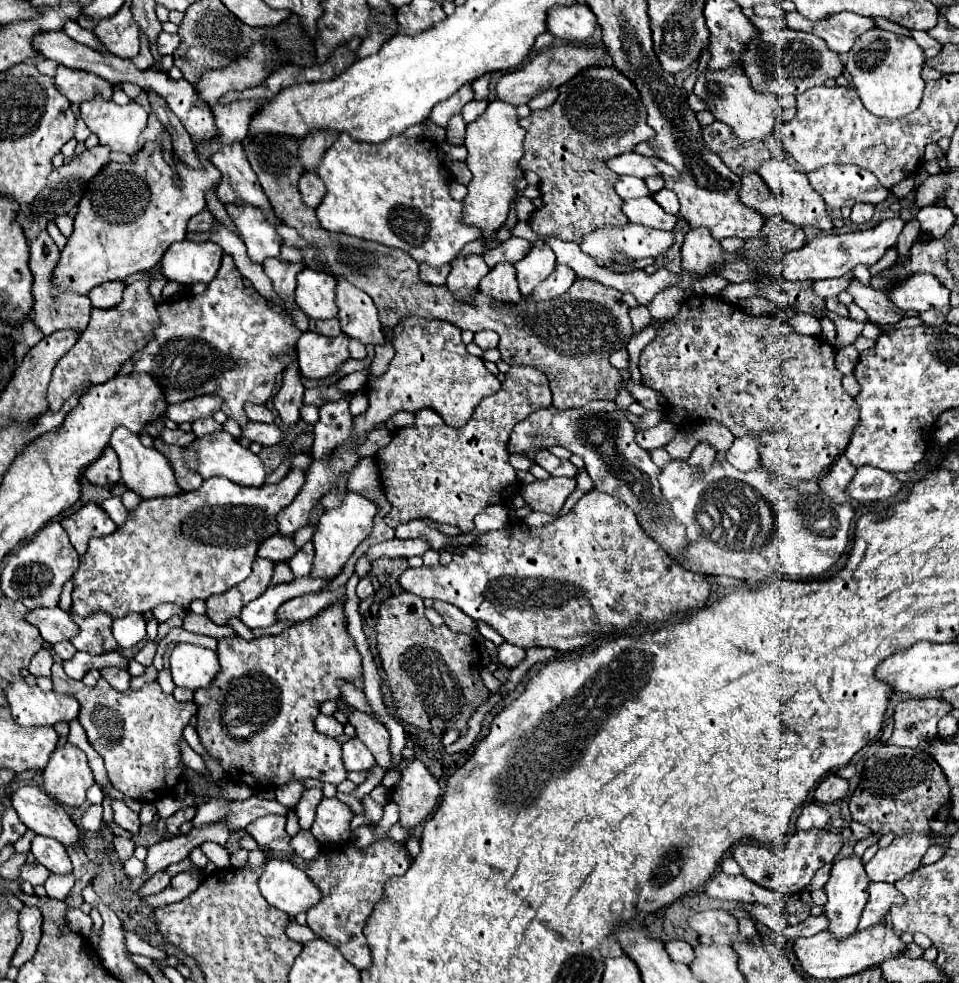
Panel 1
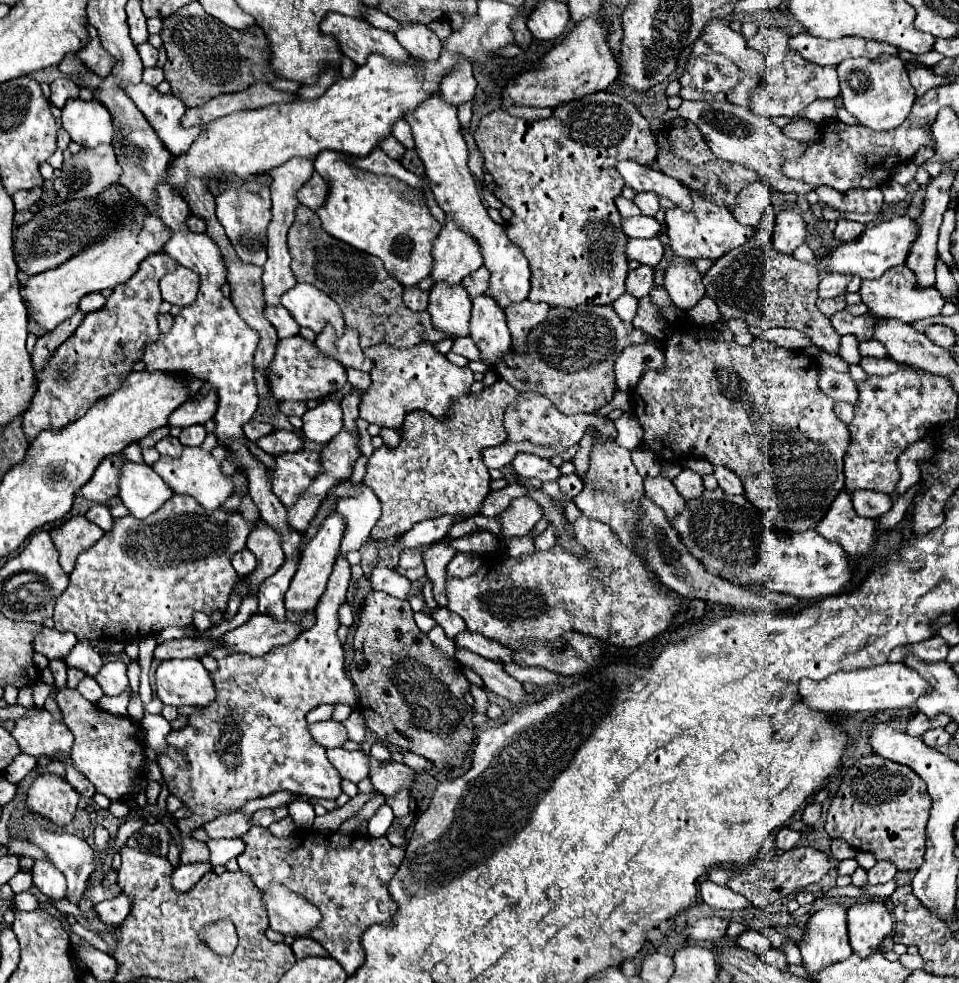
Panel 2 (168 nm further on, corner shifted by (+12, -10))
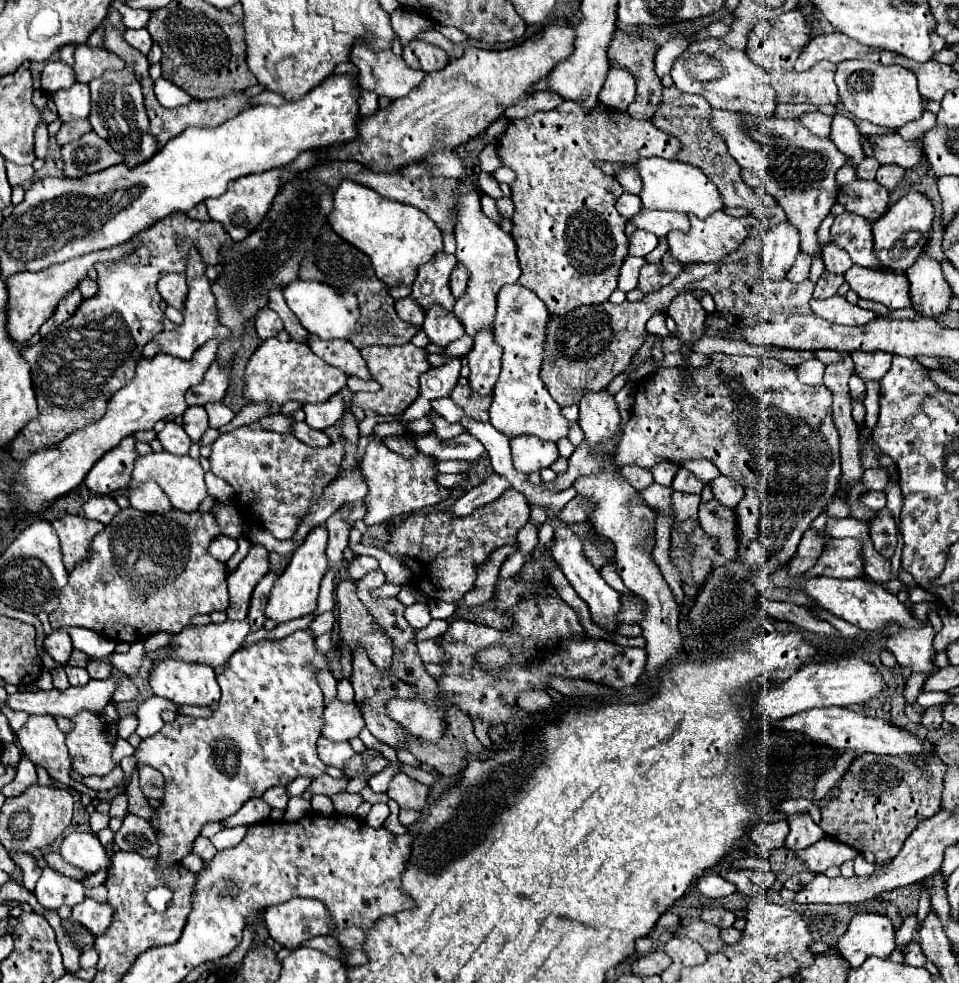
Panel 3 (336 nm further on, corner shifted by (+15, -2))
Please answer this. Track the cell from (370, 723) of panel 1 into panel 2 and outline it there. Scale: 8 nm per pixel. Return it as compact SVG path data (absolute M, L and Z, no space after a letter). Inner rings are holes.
M370 759L370 781L384 797L394 797L398 791L414 787L414 771L402 763L378 763Z

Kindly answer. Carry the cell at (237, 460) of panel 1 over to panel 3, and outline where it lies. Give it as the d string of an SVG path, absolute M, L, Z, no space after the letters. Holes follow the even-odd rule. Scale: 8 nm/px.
M167 451L161 453L149 453L145 457L139 457L135 461L135 469L133 469L133 483L129 485L139 485L145 479L155 479L159 483L159 487L169 495L171 503L175 509L181 511L197 511L197 507L201 505L201 501L209 495L207 493L207 485L203 481L203 467L199 463L199 459L193 459L189 455L171 455Z

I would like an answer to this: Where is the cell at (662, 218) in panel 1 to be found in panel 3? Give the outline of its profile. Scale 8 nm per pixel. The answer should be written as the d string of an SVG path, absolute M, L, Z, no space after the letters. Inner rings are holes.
M641 209L629 219L637 229L665 237L669 231L689 231L689 217L685 213L673 213L663 209Z

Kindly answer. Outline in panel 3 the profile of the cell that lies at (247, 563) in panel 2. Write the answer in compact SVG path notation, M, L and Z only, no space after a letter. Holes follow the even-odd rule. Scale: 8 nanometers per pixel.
M219 535L209 545L209 553L213 553L215 559L221 559L223 563L227 563L235 555L235 551L237 551L237 539L225 537L225 535Z

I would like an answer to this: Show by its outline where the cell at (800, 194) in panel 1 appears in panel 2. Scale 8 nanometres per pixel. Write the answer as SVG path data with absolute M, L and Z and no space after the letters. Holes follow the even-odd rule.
M784 209L778 213L774 231L774 249L784 255L792 255L798 245L804 243L806 225L796 209Z

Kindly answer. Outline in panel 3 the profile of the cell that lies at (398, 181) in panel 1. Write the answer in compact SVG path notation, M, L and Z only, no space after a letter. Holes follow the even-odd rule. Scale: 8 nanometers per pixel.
M343 179L335 189L333 211L327 215L327 221L337 235L371 257L377 277L387 285L411 285L417 277L417 267L443 249L439 227L423 211L385 199L351 179Z

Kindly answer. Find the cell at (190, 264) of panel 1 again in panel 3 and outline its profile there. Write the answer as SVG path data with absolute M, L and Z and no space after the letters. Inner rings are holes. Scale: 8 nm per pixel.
M169 273L159 279L159 293L167 301L167 305L173 305L181 311L185 297L187 297L187 283L185 273Z

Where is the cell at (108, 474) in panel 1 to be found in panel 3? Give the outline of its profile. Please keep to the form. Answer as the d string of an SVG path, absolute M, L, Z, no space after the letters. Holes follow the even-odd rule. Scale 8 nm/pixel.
M125 437L115 449L107 451L93 465L83 483L97 495L107 495L125 489L129 485L135 459L137 459L135 437Z

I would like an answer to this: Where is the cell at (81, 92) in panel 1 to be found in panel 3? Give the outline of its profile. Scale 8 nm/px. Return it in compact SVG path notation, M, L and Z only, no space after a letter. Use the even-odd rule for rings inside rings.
M61 61L47 63L41 73L41 87L47 93L55 93L59 89L69 89L73 83L75 83L73 69Z

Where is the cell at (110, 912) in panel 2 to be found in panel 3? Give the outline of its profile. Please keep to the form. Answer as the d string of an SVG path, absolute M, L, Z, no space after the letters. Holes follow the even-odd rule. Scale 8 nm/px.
M87 897L83 903L73 907L73 919L85 925L93 935L101 935L113 921L113 907L107 901L99 903Z

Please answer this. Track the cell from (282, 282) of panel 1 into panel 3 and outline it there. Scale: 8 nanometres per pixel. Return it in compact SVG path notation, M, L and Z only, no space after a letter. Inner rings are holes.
M263 307L255 317L255 327L261 339L269 339L269 337L275 337L279 331L283 331L283 321L275 311L271 311L269 307Z

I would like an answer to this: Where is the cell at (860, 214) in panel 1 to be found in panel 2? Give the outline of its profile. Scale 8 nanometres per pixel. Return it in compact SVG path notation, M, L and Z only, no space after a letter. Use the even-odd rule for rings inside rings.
M838 221L838 227L834 229L834 239L838 239L840 243L848 243L856 237L862 235L862 231L866 229L864 223L854 223L854 221Z

